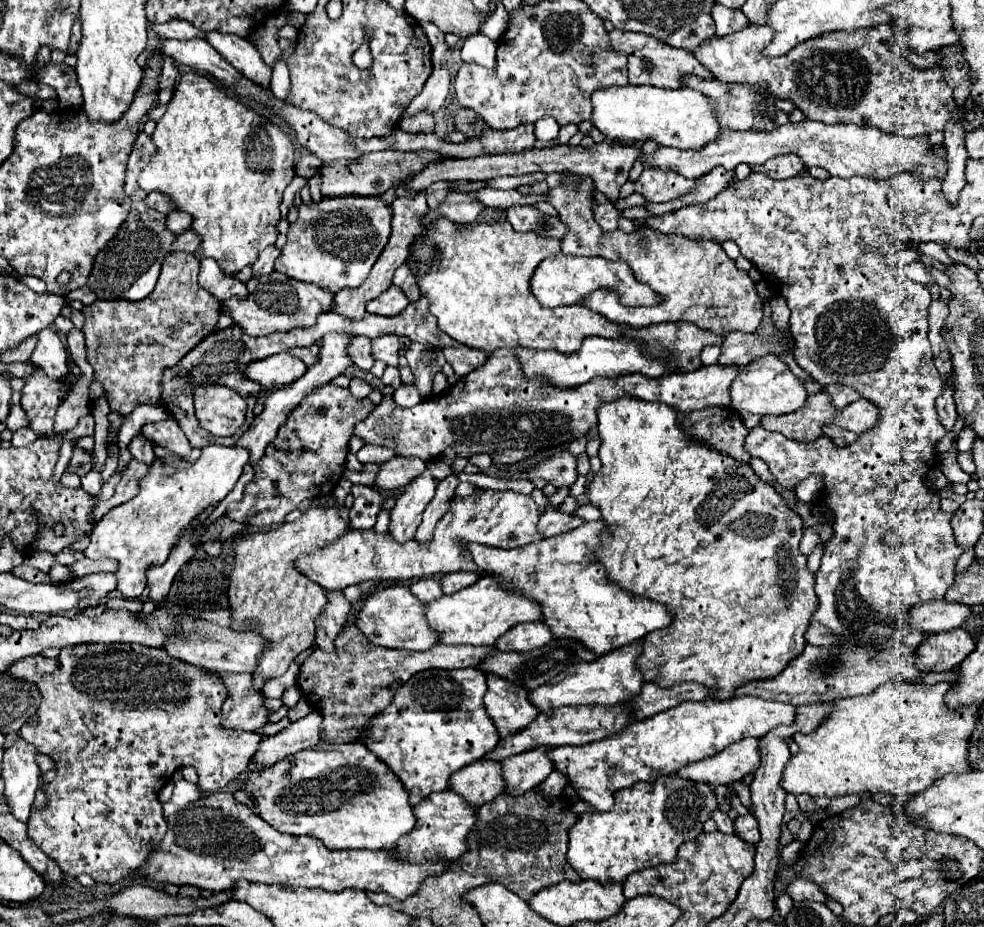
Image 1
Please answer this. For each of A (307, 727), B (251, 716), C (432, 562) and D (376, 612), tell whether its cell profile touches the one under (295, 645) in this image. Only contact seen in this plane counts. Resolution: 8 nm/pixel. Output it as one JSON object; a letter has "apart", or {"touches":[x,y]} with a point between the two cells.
{"A":"apart","B":{"touches":[252,684]},"C":{"touches":[308,553]},"D":"apart"}

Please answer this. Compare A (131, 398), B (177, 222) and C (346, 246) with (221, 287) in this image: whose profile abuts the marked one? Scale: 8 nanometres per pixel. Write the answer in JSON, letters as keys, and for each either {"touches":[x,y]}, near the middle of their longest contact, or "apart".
{"A":{"touches":[202,287]},"B":"apart","C":"apart"}

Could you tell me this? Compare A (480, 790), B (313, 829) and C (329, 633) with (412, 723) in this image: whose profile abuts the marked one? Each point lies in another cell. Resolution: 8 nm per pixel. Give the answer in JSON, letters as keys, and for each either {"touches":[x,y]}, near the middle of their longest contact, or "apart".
{"A":{"touches":[460,769]},"B":{"touches":[391,771]},"C":"apart"}

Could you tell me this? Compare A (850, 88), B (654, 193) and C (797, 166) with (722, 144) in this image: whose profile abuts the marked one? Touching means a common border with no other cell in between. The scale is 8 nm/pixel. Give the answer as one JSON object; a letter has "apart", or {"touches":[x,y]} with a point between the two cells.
{"A":{"touches":[866,126]},"B":{"touches":[671,172]},"C":{"touches":[782,155]}}

